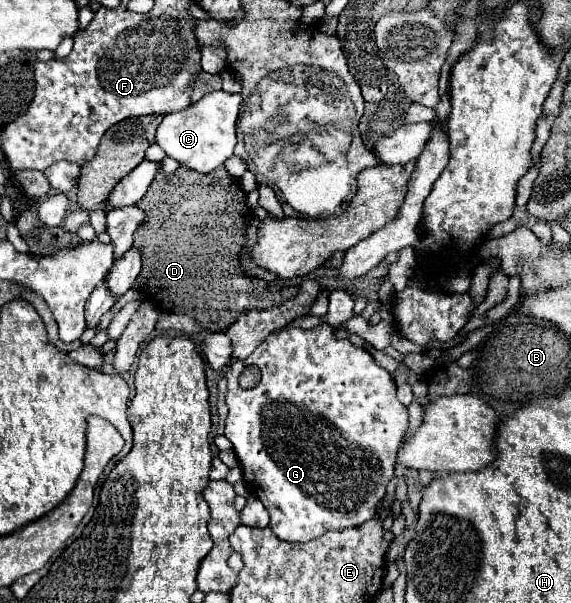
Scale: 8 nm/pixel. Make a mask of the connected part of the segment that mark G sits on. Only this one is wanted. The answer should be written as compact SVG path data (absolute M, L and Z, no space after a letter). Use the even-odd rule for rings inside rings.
M322 323L314 329L294 327L294 329L286 329L278 335L270 335L260 347L256 347L256 351L250 357L232 361L224 377L228 381L228 393L226 393L228 419L226 419L224 435L230 439L230 443L234 447L234 453L238 457L248 491L264 503L264 507L270 513L270 529L282 541L310 541L310 539L314 539L326 531L332 531L332 529L346 529L346 527L362 525L362 521L368 521L378 513L376 507L384 499L388 481L394 477L396 451L402 443L402 437L408 431L408 409L396 397L396 383L394 383L392 375L384 367L380 367L368 351L352 345L348 339L336 339L334 329L328 323ZM248 365L256 365L260 369L262 377L260 377L260 383L256 387L242 389L240 375Z

